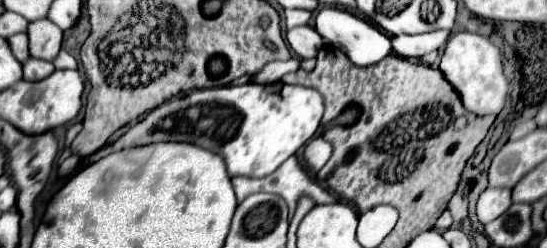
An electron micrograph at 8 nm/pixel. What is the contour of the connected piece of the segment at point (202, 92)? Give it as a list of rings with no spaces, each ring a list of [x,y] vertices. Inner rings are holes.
[[[247,83],[247,85],[229,85],[229,87],[213,87],[213,89],[197,89],[191,91],[189,95],[183,97],[173,97],[167,103],[159,105],[153,109],[143,121],[133,125],[125,135],[121,135],[117,141],[101,147],[93,155],[85,157],[75,171],[71,171],[67,177],[75,175],[89,163],[95,163],[97,159],[127,149],[127,147],[137,147],[137,145],[149,145],[157,141],[185,141],[185,143],[195,143],[201,145],[209,151],[219,153],[225,163],[227,163],[227,173],[231,177],[235,175],[245,175],[245,177],[265,177],[273,173],[287,157],[291,157],[301,145],[305,145],[313,133],[319,127],[323,115],[323,97],[319,91],[309,89],[309,87],[299,87],[299,85],[285,85],[285,83],[271,83],[271,85],[257,85],[257,83]]]

